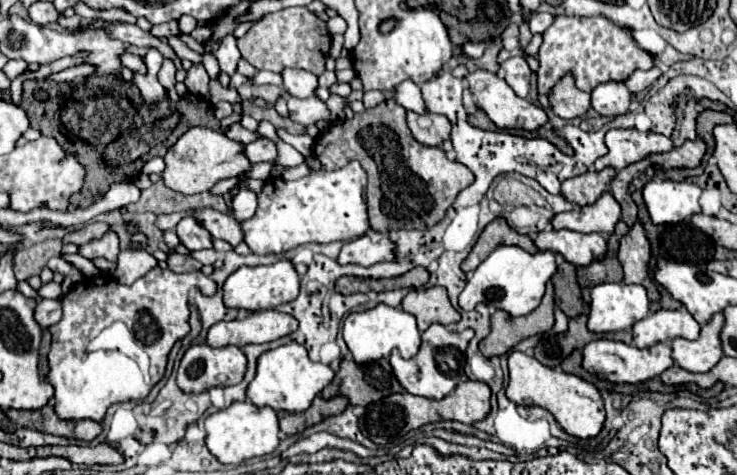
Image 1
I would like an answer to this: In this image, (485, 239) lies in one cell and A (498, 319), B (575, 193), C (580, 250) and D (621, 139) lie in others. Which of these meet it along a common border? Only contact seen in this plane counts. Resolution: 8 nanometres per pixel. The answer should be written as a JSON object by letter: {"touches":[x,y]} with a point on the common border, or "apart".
{"A":"apart","B":"apart","C":{"touches":[535,245]},"D":"apart"}

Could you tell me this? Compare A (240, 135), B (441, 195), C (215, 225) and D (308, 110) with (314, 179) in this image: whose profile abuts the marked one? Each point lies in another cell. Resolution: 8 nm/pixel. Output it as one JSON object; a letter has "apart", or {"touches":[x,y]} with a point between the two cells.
{"A":"apart","B":{"touches":[365,187]},"C":{"touches":[242,231]},"D":"apart"}

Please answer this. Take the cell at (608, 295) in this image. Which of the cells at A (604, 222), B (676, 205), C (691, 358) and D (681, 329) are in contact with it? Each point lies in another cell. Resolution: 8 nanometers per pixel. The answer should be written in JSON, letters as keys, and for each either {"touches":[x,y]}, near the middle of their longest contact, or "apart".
{"A":"apart","B":"apart","C":"apart","D":{"touches":[638,320]}}

